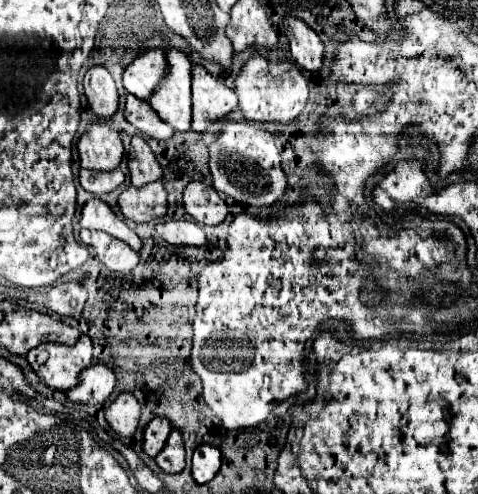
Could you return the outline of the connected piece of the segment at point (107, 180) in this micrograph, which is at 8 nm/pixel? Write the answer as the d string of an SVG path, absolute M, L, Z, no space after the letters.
M117 168L115 172L87 172L87 170L81 170L79 172L79 184L91 192L91 194L107 194L111 192L113 188L121 186L125 180L125 174Z

